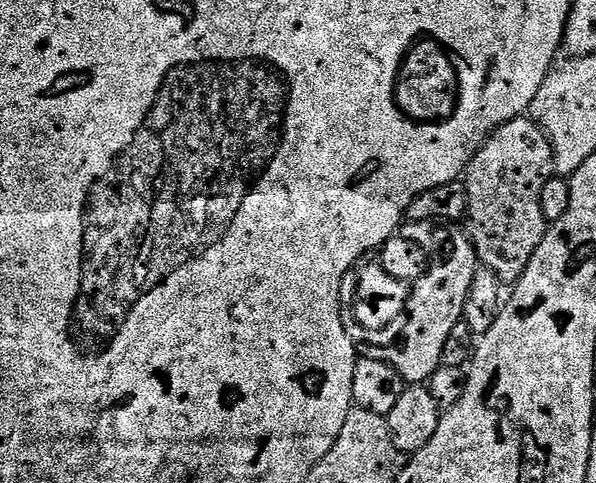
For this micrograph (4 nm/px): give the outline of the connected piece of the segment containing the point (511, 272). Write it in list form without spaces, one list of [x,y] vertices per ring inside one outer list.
[[[525,115],[508,120],[505,125],[495,126],[492,134],[472,156],[466,170],[468,187],[468,211],[466,214],[466,236],[472,243],[477,262],[488,268],[501,282],[515,283],[526,271],[538,243],[542,243],[549,221],[543,217],[540,196],[547,181],[554,176],[556,164],[548,135],[540,126]]]

